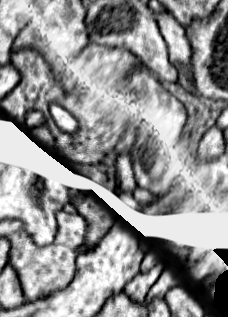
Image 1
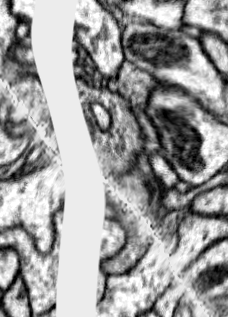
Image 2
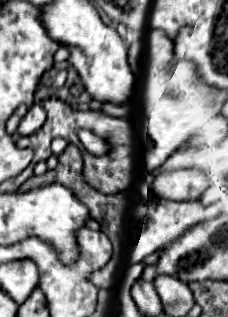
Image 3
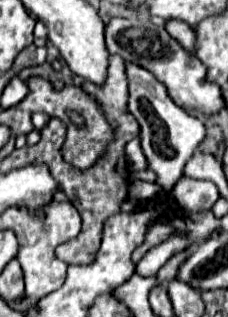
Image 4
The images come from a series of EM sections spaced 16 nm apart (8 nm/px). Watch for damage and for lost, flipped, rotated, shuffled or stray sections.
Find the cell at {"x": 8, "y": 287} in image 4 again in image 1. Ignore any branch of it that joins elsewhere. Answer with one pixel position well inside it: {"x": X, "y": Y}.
{"x": 8, "y": 293}

